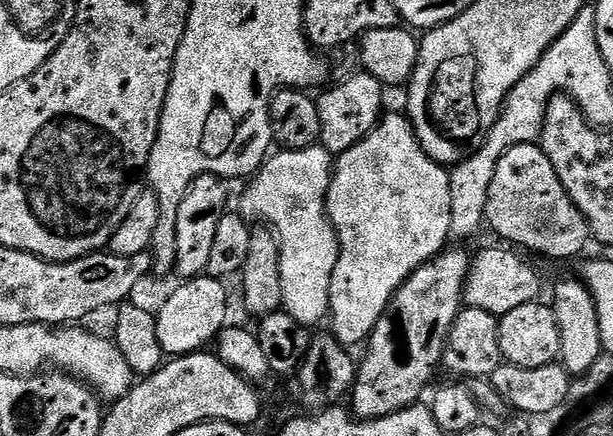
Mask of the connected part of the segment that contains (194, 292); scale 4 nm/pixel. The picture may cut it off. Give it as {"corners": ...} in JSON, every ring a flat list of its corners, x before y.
{"corners":[[203,275,201,277,191,277,181,282,182,286,167,299,162,305,162,310,157,310,156,316,156,335,160,335,160,347,163,354,169,355,171,358,183,357,186,353,197,353,205,350,206,345,215,340,218,334,226,328,230,313,230,301,226,298,226,289,221,280,217,277]]}

